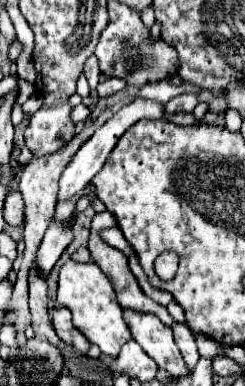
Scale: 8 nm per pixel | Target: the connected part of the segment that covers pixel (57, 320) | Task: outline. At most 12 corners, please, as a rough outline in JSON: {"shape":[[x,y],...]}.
{"shape":[[66,307],[52,311],[56,335],[76,353],[88,353],[88,339],[72,325]]}

